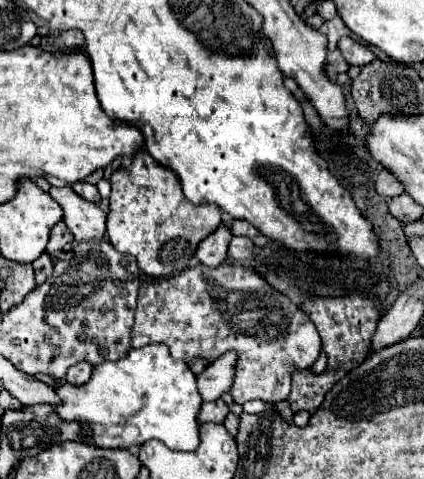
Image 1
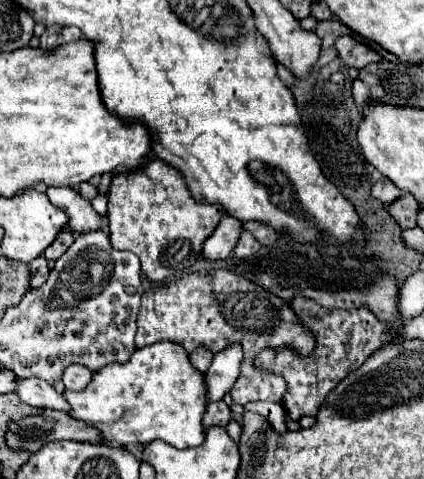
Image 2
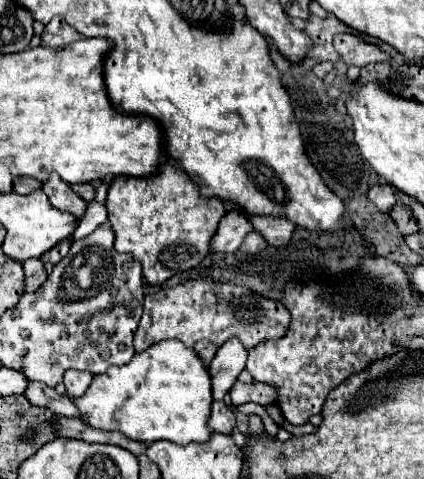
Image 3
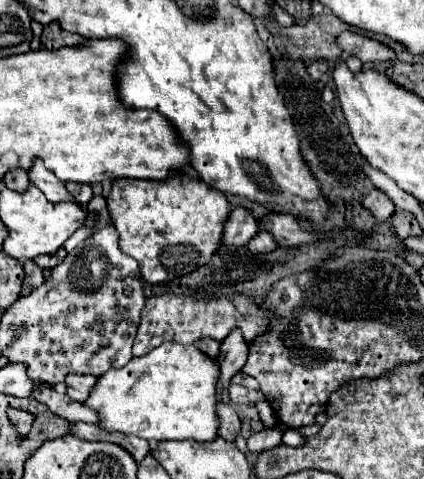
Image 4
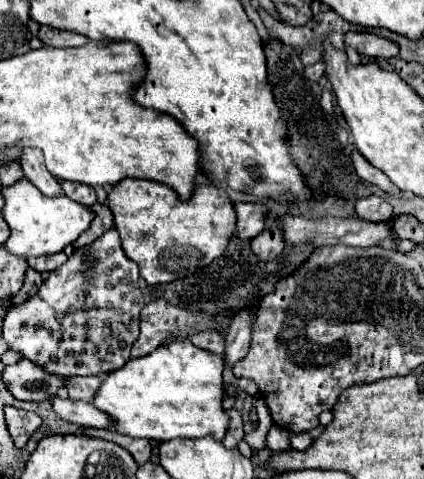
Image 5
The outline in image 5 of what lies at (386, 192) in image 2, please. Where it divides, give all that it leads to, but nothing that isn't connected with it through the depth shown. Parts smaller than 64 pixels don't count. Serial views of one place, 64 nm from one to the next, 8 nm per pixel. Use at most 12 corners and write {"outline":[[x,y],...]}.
{"outline":[[378,196],[356,200],[358,218],[386,222],[392,206]]}

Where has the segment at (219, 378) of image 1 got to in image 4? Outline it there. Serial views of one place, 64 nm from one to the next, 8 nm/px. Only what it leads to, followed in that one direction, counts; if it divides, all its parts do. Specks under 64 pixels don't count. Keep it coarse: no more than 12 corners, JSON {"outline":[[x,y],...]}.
{"outline":[[234,328],[220,346],[220,390],[246,364],[248,344]]}

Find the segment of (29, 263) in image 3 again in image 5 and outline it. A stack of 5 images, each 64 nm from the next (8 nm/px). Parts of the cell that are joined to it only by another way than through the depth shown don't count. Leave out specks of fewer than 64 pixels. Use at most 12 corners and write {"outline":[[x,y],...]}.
{"outline":[[28,268],[24,286],[10,302],[22,304],[42,284],[42,274]]}

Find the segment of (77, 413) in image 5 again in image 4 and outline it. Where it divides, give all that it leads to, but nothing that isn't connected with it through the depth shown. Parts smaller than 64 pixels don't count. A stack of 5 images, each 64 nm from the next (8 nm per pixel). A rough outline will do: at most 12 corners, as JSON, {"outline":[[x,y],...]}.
{"outline":[[42,386],[34,398],[68,422],[98,424],[92,408]]}

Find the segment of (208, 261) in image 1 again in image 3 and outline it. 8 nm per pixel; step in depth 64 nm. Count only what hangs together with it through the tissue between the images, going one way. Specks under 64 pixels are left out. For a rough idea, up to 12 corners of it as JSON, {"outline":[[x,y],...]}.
{"outline":[[230,210],[212,240],[216,252],[236,252],[252,232],[250,218]]}

